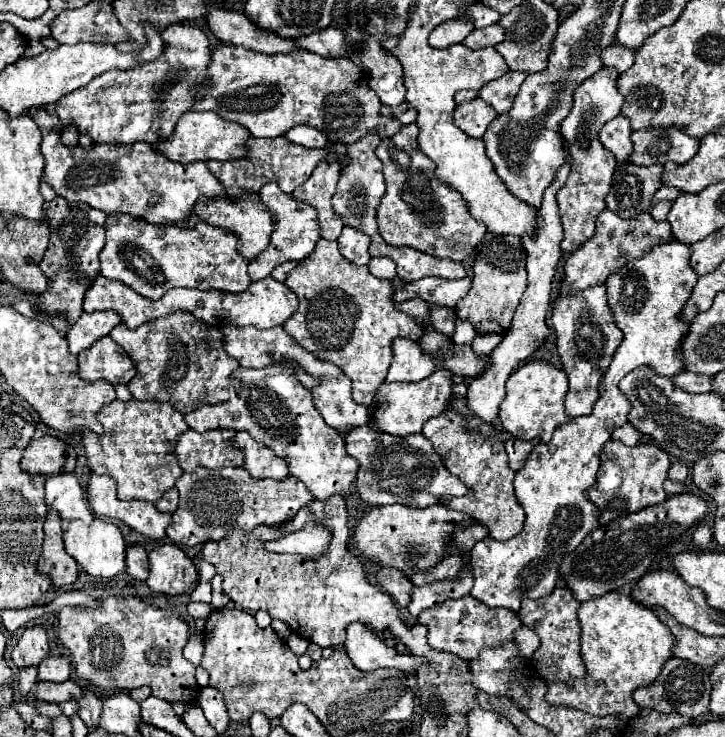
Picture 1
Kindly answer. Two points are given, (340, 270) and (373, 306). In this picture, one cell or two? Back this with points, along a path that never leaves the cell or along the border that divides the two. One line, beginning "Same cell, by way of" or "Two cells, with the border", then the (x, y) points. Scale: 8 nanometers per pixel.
Same cell, by way of (352, 291)

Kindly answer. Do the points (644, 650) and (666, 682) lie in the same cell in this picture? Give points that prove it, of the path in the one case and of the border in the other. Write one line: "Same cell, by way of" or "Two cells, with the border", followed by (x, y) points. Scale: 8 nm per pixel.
Two cells, with the border (640, 709), (633, 699), (633, 691), (653, 683), (661, 674), (665, 663), (674, 656)

